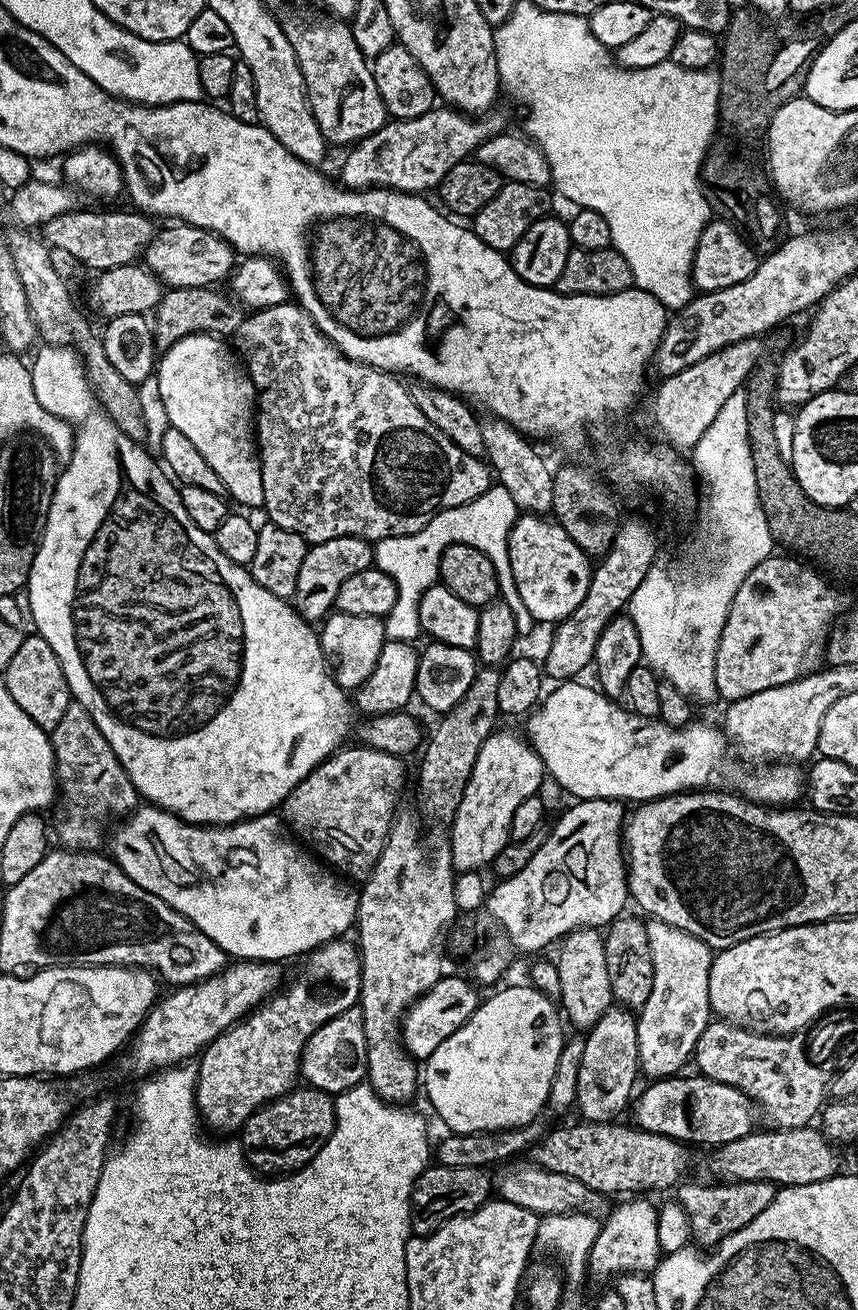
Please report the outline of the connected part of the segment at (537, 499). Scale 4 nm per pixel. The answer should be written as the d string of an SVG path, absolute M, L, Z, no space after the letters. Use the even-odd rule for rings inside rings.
M495 418L481 419L482 438L486 449L486 460L498 481L499 487L505 488L514 498L517 509L524 514L548 514L552 511L553 469L540 457L533 441L512 428L505 420Z

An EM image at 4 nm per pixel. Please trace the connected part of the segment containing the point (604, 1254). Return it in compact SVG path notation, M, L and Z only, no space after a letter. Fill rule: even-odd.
M628 1198L603 1221L594 1246L588 1251L587 1271L596 1276L615 1278L621 1274L652 1274L662 1259L656 1225L657 1205L648 1198Z

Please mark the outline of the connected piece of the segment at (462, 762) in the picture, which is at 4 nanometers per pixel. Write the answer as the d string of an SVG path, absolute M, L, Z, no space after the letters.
M484 666L477 671L474 682L466 689L466 694L458 706L454 706L450 711L443 713L436 724L436 729L432 733L427 733L426 739L422 744L422 751L419 753L420 777L417 778L416 784L420 787L420 806L421 813L436 821L449 825L456 816L458 806L461 805L462 794L466 794L466 786L470 782L470 774L474 762L478 762L478 750L486 742L486 738L492 735L497 727L496 720L500 716L498 710L498 678L500 677L500 668L496 666Z

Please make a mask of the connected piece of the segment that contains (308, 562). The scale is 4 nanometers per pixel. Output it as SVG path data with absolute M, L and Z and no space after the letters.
M339 536L311 545L306 558L302 560L302 570L298 572L298 586L294 597L296 611L309 622L323 621L333 611L342 582L358 574L358 570L373 567L373 564L373 545L360 536Z

